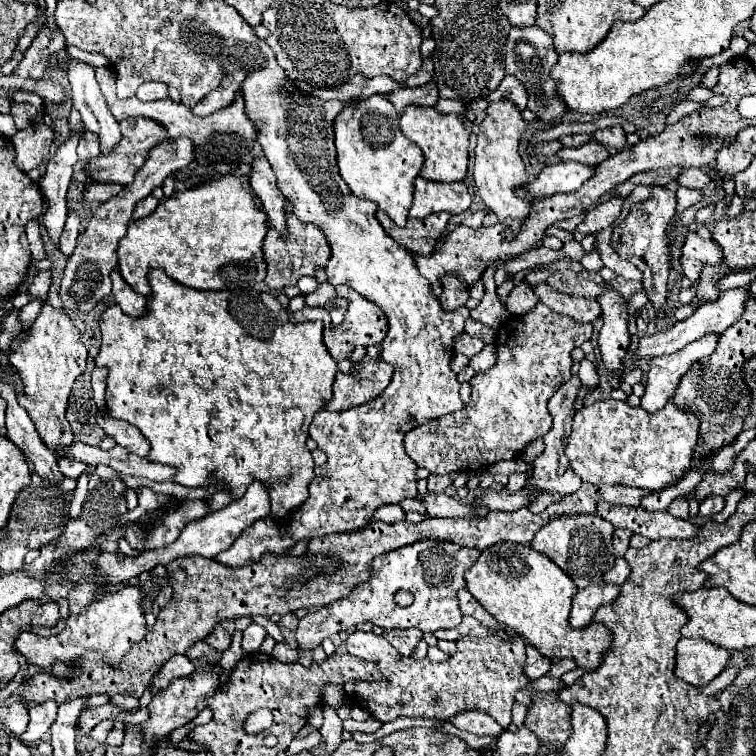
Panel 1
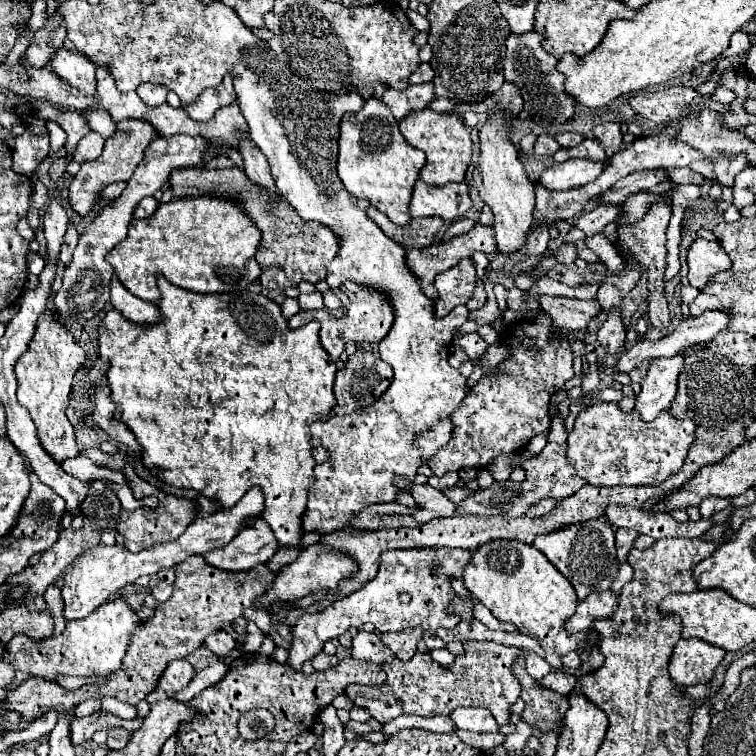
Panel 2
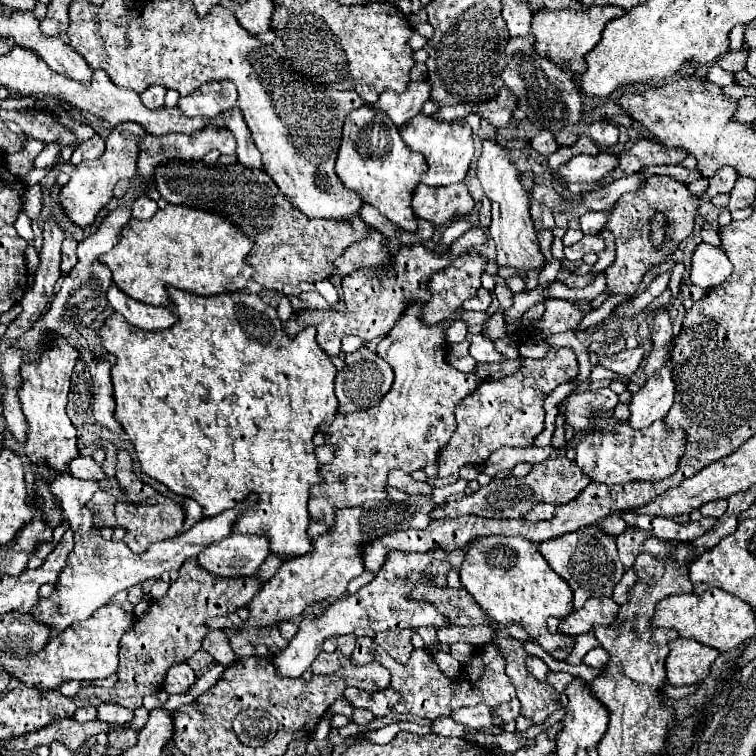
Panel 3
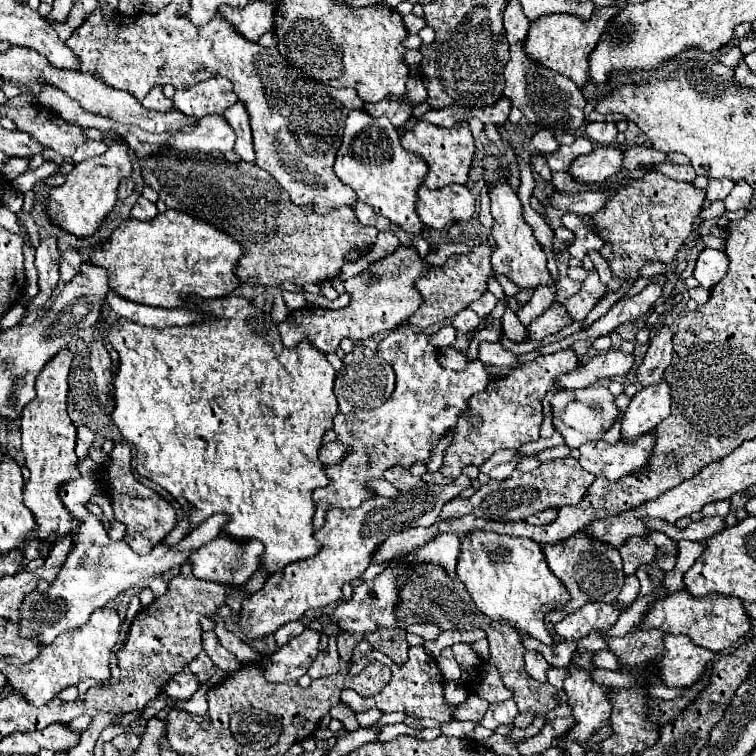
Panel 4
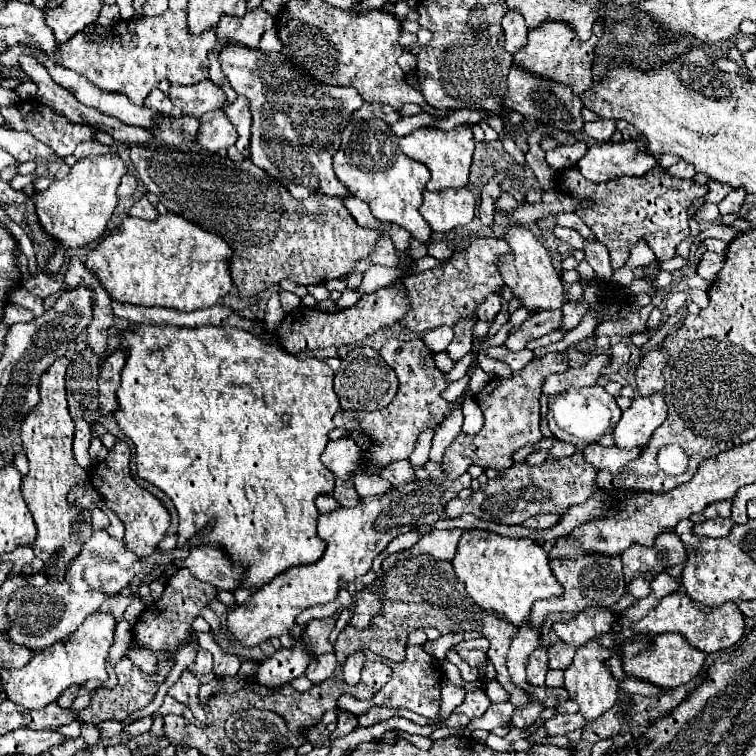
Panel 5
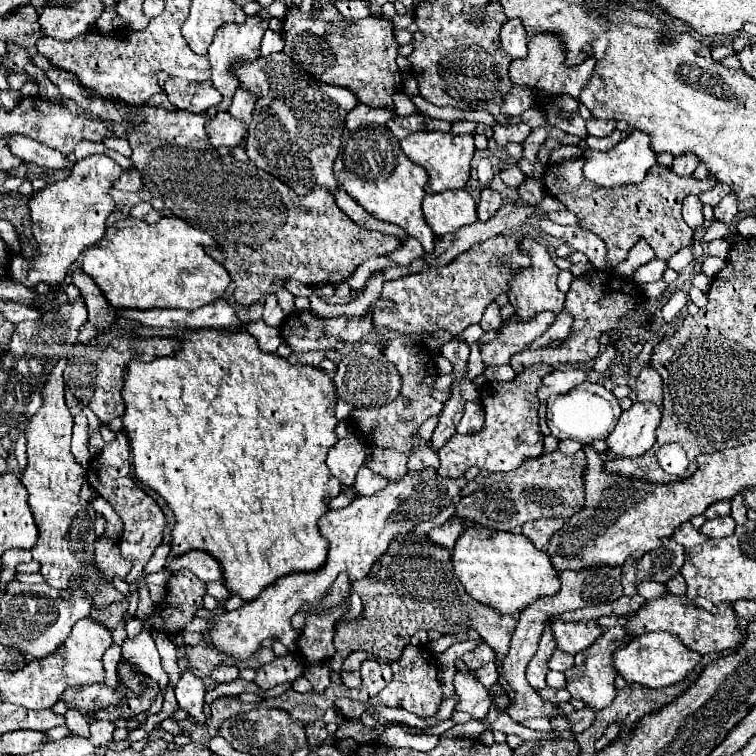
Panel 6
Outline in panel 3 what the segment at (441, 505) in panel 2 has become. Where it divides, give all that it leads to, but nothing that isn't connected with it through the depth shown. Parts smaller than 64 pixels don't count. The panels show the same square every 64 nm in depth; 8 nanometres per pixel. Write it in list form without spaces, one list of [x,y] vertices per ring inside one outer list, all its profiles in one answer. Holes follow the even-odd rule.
[[[392,470],[388,474],[388,484],[406,492],[406,494],[422,494],[422,496],[430,496],[432,494],[432,486],[428,482],[418,482],[414,480],[410,474],[402,472],[402,470]]]

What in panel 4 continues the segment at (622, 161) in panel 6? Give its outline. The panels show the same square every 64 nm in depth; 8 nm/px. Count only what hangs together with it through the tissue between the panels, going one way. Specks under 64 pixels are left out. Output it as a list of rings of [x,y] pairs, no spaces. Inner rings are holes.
[[[596,146],[590,154],[578,156],[570,166],[570,176],[584,182],[602,184],[610,176],[616,176],[622,170],[624,150],[612,146]]]

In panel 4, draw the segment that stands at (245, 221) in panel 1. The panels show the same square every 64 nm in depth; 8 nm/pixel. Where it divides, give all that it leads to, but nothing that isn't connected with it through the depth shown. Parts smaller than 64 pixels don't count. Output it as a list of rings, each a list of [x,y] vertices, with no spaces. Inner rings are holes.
[[[166,210],[142,222],[122,220],[110,238],[92,254],[92,262],[108,270],[108,286],[122,298],[146,306],[188,308],[190,298],[224,298],[240,286],[234,268],[242,256],[242,246],[222,230],[194,220],[192,216]]]

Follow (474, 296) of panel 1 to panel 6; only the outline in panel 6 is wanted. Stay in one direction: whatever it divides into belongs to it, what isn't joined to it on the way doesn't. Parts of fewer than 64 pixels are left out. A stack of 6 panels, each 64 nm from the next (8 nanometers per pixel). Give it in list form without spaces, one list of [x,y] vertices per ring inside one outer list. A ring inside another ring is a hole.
[[[492,302],[492,304],[486,308],[480,326],[482,326],[484,332],[490,332],[490,330],[500,330],[500,324],[502,324],[502,322],[504,322],[504,320],[502,320],[502,316],[500,316],[500,306],[498,306],[496,302]]]

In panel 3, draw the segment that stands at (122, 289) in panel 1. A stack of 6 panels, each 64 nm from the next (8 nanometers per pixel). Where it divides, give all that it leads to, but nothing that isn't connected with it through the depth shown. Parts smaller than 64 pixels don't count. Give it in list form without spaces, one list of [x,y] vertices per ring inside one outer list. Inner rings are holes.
[[[110,286],[108,290],[108,304],[114,308],[114,312],[120,312],[130,324],[142,330],[164,330],[176,322],[176,316],[170,312],[170,308],[146,306],[122,294],[114,286]]]

